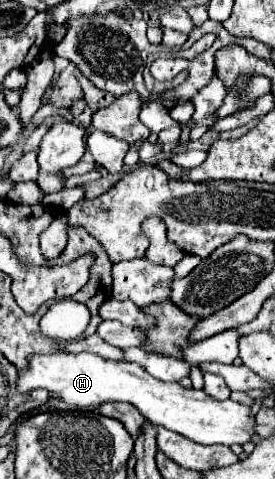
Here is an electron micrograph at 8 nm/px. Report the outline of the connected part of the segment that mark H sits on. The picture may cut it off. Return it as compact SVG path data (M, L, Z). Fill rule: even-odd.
M40 354L30 358L30 366L20 372L18 390L44 388L74 406L96 408L102 402L130 402L156 426L164 426L200 444L246 444L254 440L256 418L252 408L234 400L216 400L204 390L184 388L178 382L162 382L146 374L132 362L106 362L96 354Z

